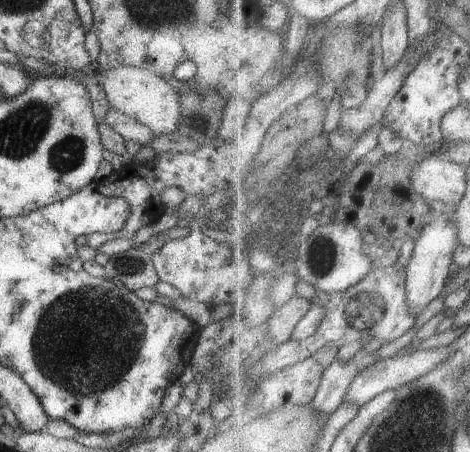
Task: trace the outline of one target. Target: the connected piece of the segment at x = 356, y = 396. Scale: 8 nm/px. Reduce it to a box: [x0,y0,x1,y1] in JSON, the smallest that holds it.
[346,343,454,411]

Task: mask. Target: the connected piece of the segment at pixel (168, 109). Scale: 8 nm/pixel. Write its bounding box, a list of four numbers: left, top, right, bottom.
[95,66,182,134]

